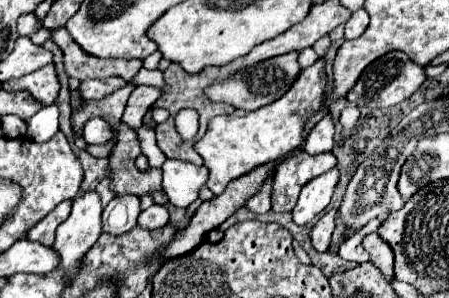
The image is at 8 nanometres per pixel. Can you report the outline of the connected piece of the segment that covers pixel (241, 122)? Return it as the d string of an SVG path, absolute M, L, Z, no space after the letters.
M317 58L309 68L301 70L287 94L283 94L277 102L261 106L255 112L235 110L229 116L213 118L205 136L195 142L195 150L203 156L205 166L209 168L209 190L213 194L221 194L231 180L237 180L257 166L275 162L277 158L297 150L305 140L307 122L321 110L325 102L325 86L325 58Z

